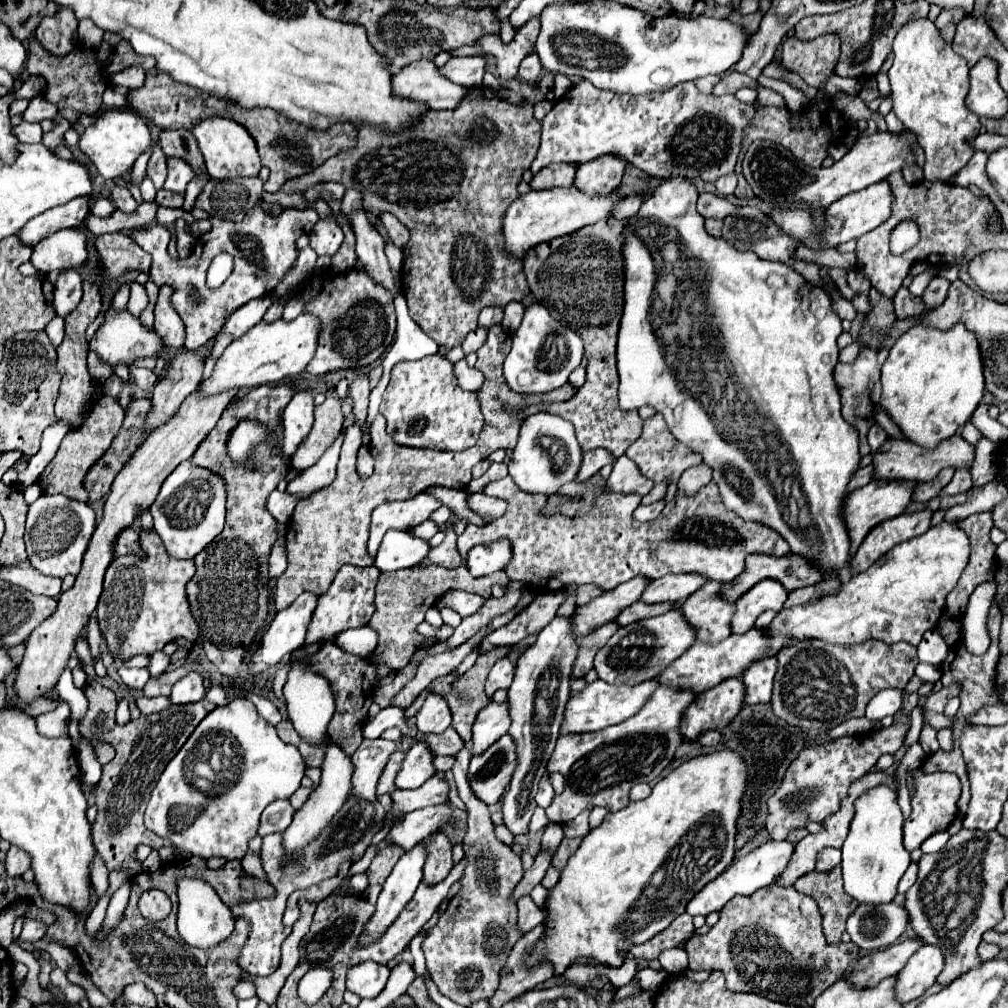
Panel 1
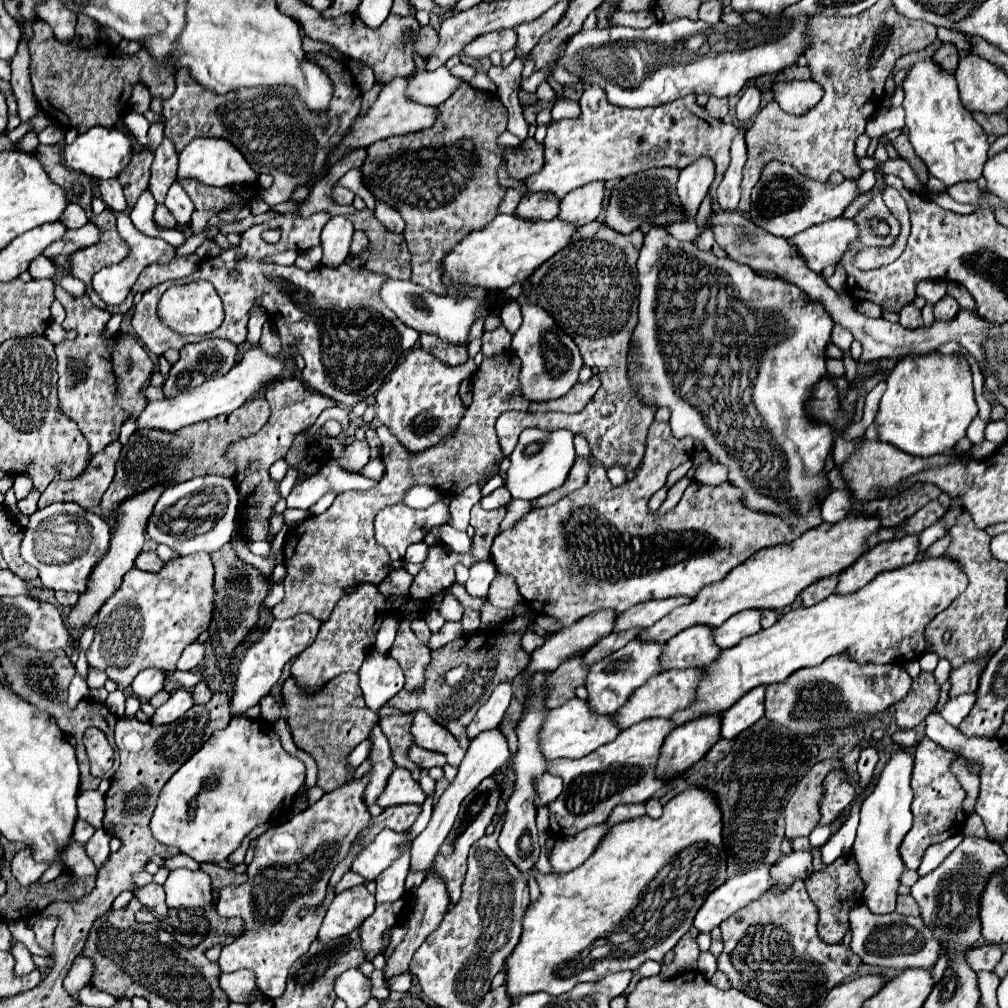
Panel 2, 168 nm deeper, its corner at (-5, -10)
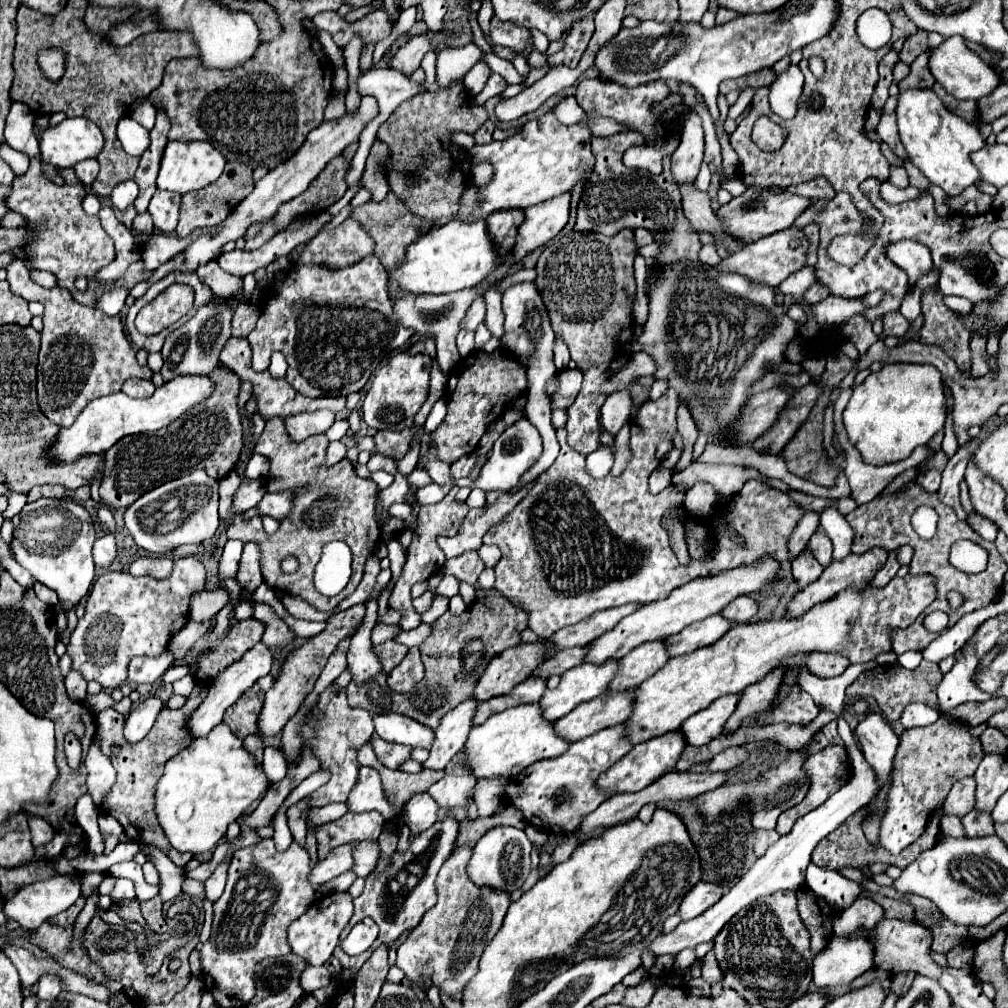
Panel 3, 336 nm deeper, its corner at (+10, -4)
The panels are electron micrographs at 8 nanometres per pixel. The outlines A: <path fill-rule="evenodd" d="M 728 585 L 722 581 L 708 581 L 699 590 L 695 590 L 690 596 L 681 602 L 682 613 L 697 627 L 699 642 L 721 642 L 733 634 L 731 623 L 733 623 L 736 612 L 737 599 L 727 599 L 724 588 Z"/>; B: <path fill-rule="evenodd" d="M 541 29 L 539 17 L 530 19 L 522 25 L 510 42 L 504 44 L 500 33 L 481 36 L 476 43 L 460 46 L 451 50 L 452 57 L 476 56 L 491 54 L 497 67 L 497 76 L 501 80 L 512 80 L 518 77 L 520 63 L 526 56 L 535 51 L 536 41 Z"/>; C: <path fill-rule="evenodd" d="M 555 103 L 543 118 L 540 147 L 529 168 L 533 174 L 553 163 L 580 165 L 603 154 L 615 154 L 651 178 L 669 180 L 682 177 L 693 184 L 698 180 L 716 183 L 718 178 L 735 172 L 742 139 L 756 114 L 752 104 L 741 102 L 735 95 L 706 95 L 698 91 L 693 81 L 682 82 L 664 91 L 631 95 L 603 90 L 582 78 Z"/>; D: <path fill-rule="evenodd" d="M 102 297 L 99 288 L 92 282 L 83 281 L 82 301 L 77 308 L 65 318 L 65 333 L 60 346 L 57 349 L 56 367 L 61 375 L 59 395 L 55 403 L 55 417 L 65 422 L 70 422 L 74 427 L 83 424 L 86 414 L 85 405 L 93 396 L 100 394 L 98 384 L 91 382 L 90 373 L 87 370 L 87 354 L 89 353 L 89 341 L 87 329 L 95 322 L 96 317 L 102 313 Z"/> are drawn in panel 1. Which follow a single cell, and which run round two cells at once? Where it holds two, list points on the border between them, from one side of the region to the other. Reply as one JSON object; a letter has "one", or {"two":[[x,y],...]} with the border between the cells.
{"A":"one","B":"one","C":"one","D":"one"}

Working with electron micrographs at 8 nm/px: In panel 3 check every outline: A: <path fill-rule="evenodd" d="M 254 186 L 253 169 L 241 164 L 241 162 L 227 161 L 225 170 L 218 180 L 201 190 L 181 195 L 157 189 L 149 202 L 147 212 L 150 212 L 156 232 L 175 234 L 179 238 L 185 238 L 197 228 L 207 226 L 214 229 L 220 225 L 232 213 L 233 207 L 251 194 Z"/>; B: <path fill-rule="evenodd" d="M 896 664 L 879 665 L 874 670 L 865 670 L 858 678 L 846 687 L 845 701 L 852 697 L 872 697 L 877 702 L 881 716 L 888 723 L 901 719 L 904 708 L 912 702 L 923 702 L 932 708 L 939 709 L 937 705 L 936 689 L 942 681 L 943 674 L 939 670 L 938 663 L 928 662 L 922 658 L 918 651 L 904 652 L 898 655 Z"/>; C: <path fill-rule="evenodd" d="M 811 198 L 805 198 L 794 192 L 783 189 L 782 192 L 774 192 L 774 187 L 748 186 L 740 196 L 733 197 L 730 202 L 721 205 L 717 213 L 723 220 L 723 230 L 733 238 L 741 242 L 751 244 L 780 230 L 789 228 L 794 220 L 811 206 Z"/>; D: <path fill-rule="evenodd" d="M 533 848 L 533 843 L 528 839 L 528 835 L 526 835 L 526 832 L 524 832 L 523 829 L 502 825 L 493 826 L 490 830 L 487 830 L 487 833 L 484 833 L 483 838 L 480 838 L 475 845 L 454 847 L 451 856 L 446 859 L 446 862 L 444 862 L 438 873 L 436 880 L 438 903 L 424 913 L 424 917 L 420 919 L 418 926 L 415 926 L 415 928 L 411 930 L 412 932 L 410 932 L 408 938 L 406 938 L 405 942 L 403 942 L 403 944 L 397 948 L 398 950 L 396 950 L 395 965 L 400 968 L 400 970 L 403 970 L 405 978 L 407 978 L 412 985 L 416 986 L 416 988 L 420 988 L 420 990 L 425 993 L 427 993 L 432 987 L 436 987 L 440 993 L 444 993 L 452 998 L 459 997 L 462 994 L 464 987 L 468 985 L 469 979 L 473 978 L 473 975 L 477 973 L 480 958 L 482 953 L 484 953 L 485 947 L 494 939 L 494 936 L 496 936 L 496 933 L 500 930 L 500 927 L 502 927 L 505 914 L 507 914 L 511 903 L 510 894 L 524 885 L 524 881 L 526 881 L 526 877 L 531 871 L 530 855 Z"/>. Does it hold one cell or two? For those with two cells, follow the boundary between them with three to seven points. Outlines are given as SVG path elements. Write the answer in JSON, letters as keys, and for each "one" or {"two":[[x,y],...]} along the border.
{"A":{"two":[[181,195],[178,214],[174,233]]},"B":{"two":[[923,659],[917,666],[911,669],[897,663]]},"C":"one","D":{"two":[[475,845],[467,861],[468,877],[477,884],[487,884],[510,893]]}}

